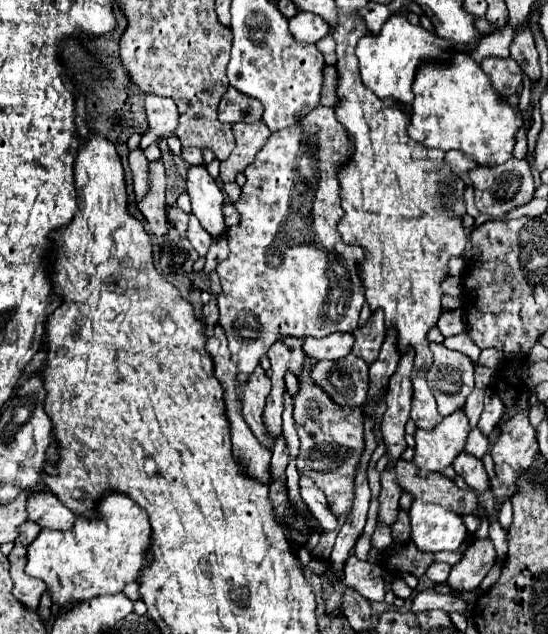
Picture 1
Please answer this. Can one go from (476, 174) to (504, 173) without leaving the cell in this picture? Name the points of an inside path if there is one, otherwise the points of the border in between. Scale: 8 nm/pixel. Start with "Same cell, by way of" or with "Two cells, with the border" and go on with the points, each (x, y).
Same cell, by way of (491, 173)

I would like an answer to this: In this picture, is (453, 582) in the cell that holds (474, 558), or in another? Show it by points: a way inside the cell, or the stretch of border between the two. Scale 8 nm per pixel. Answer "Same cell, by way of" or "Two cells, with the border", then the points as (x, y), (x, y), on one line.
Same cell, by way of (467, 569)

